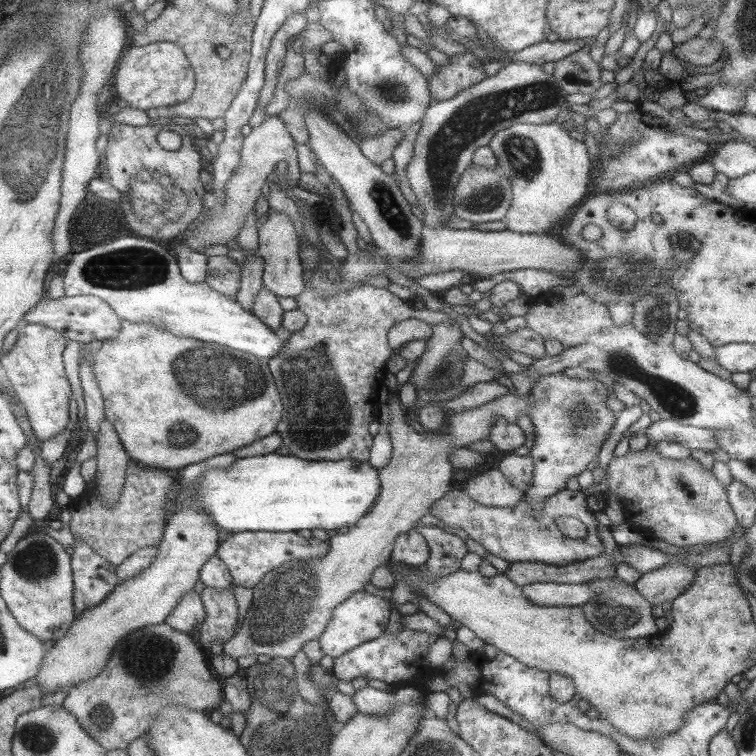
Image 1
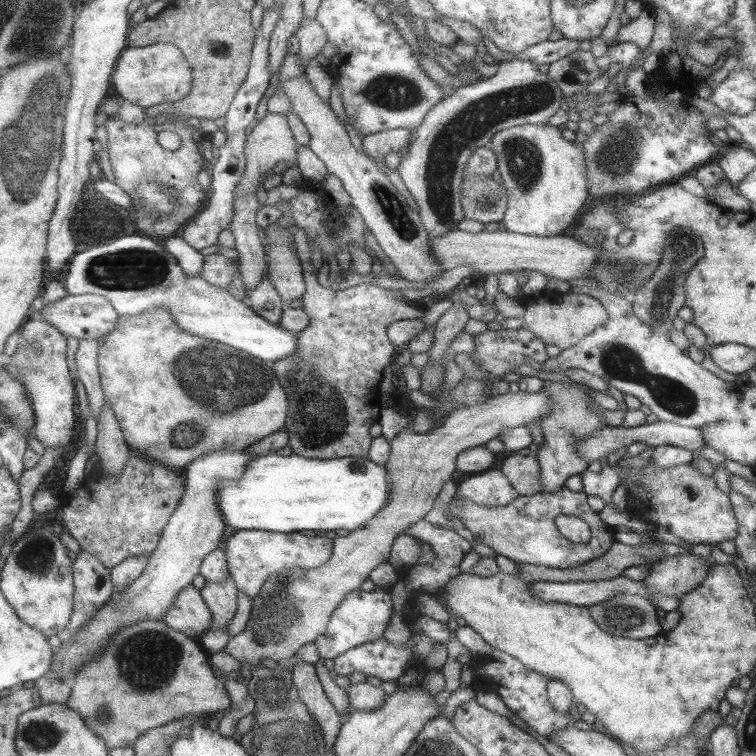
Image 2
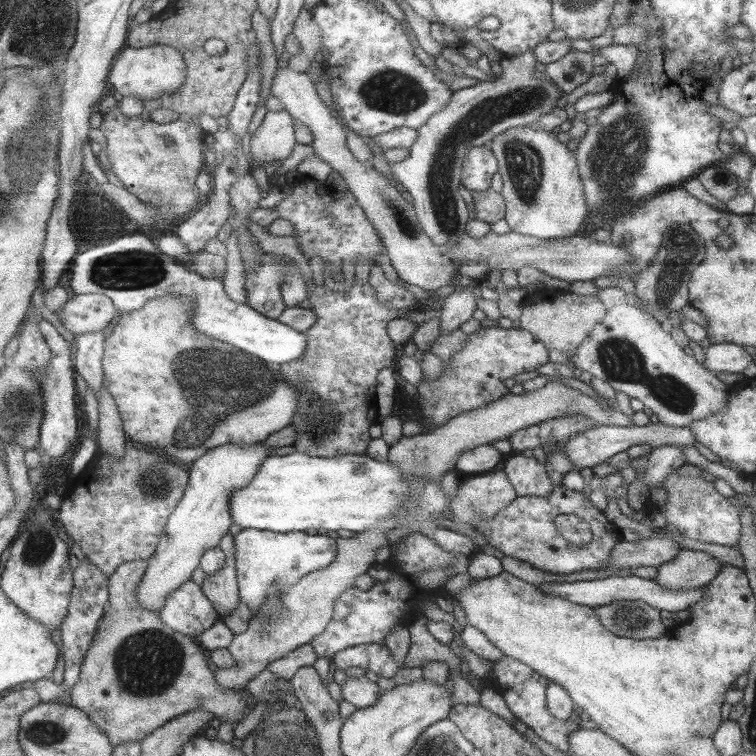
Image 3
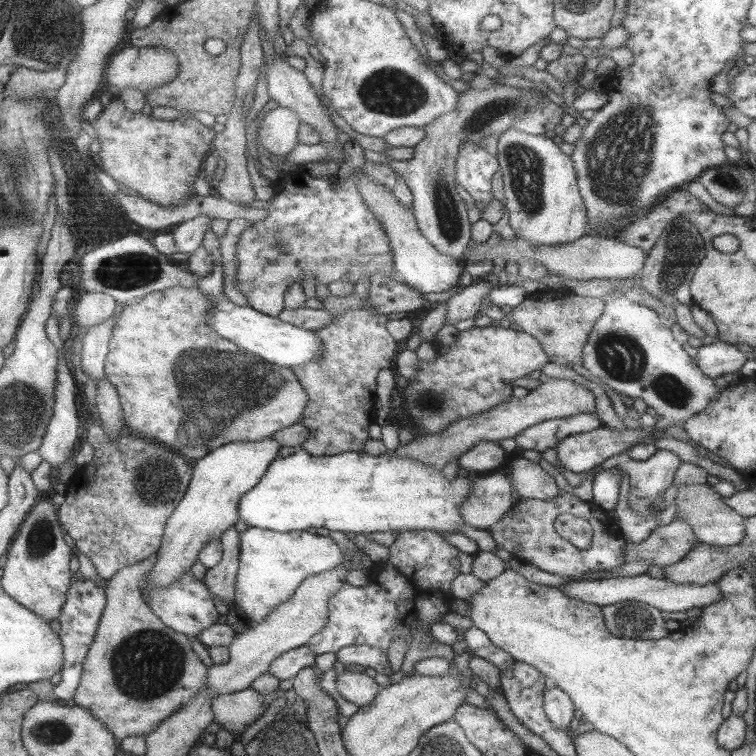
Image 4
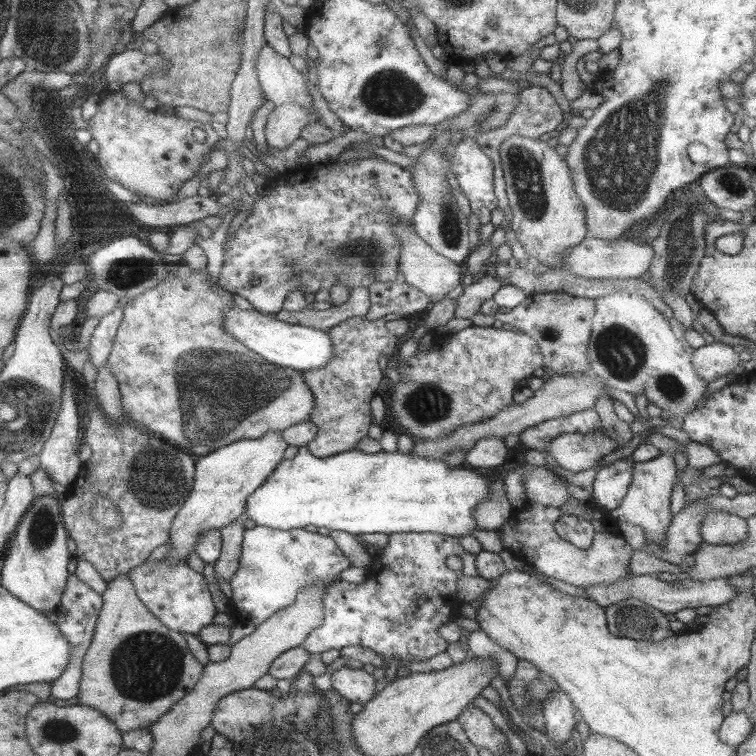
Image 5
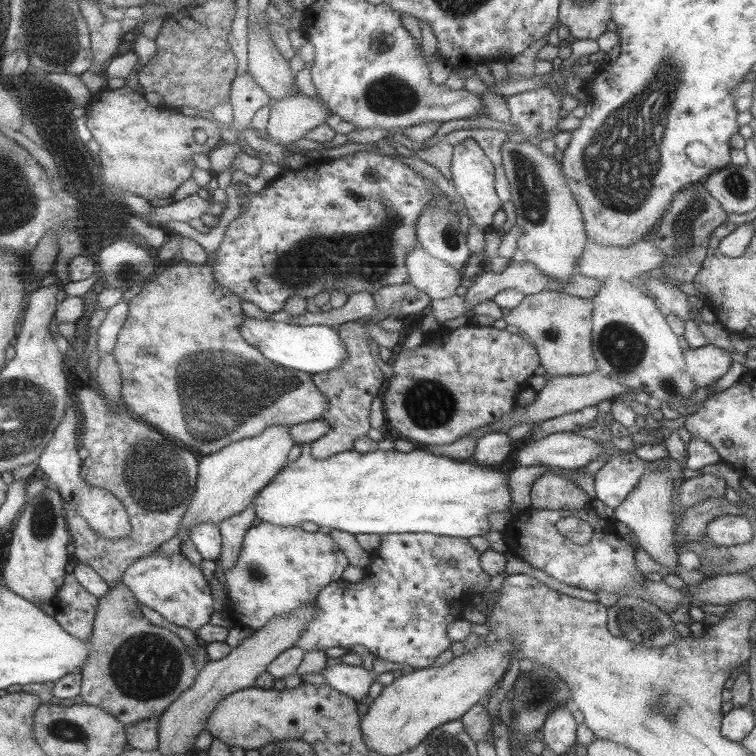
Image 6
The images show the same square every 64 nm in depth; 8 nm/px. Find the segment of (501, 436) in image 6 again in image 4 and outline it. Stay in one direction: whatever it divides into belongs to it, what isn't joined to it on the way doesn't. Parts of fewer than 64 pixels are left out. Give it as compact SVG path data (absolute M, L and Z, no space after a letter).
M483 441L477 443L470 451L460 458L461 471L488 471L503 463L505 452L499 447L498 441Z

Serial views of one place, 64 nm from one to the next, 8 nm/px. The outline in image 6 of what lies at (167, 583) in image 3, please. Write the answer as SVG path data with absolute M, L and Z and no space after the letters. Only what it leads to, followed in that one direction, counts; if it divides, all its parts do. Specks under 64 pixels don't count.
M273 425L259 436L238 440L219 452L205 454L200 463L197 491L177 532L181 543L192 540L193 525L210 522L223 524L227 518L247 510L259 492L269 486L275 476L290 464L289 456L295 445L291 426Z

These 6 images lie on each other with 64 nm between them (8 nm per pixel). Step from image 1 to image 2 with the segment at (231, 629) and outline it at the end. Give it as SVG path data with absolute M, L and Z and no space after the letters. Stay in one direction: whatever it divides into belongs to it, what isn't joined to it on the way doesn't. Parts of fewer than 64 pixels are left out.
M233 574L229 575L225 581L205 582L201 594L213 611L213 624L211 628L205 630L205 633L209 633L211 629L227 627L229 622L235 618L237 608L239 608L239 592Z

